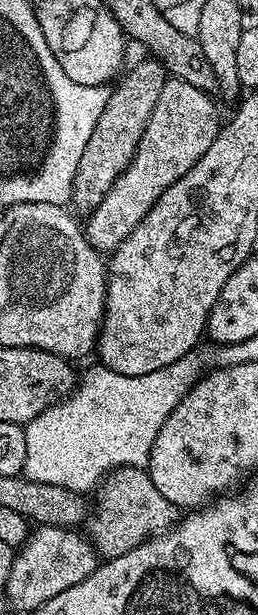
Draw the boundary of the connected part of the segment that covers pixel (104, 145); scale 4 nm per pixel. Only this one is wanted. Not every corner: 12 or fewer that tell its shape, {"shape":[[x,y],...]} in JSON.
{"shape":[[158,60],[109,91],[75,172],[74,211],[111,192],[167,81]]}

